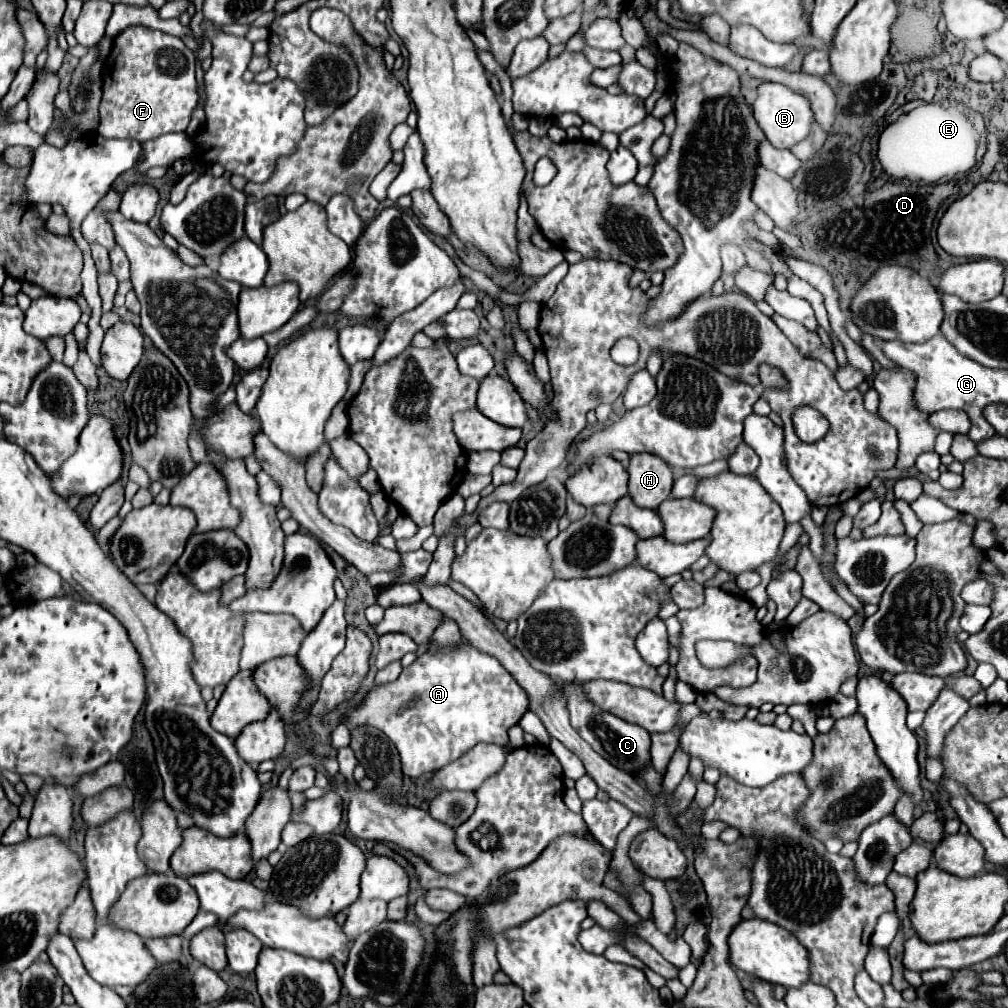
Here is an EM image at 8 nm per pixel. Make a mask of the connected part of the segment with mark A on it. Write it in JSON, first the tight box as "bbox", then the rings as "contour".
{"bbox":[341,639,529,777],"contour":[[[461,639],[461,643],[453,649],[437,651],[437,653],[423,653],[417,661],[403,669],[397,681],[373,685],[367,695],[345,711],[341,723],[347,725],[349,731],[371,725],[383,731],[397,747],[401,755],[403,775],[405,777],[421,777],[425,773],[435,773],[447,763],[459,759],[465,751],[475,747],[477,743],[495,743],[507,745],[507,729],[517,725],[519,719],[527,713],[529,699],[527,693],[515,683],[515,679],[505,671],[499,661],[479,649],[475,649],[469,641]]]}

